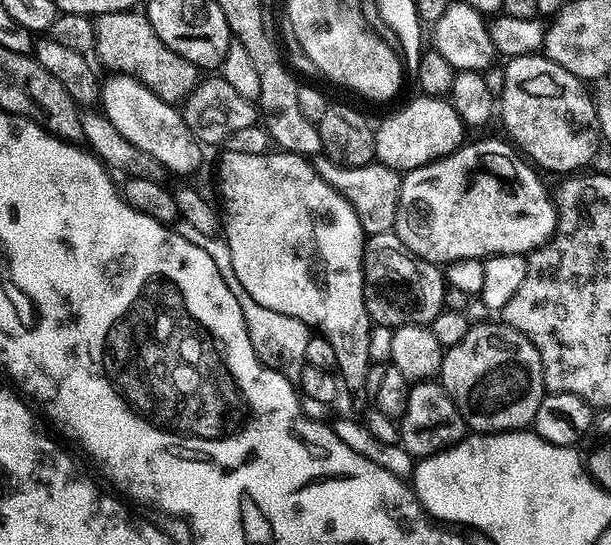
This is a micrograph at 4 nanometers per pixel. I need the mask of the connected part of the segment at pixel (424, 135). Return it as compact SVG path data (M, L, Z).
M415 95L411 104L395 110L374 128L374 155L377 163L388 166L393 172L405 174L425 164L452 155L464 143L464 125L460 114L441 96Z

